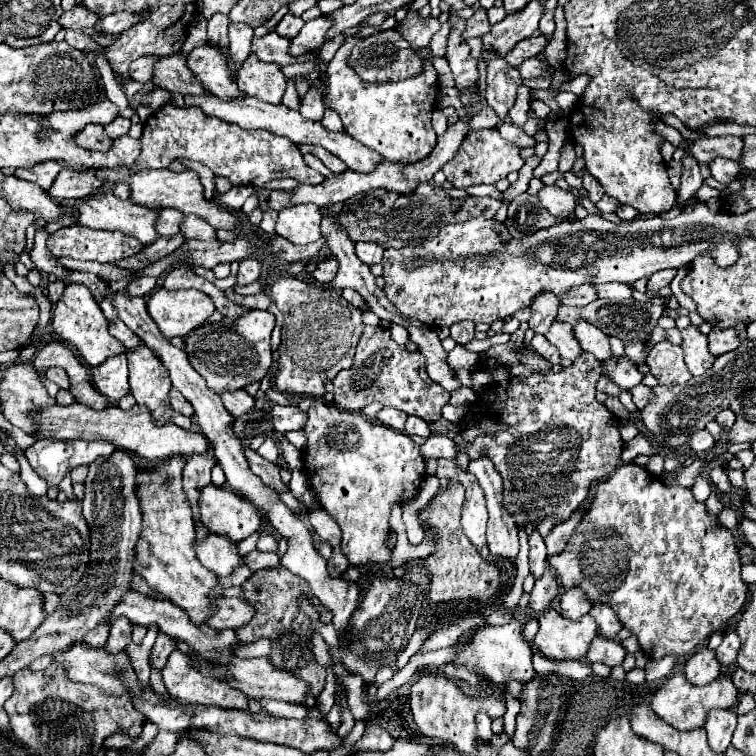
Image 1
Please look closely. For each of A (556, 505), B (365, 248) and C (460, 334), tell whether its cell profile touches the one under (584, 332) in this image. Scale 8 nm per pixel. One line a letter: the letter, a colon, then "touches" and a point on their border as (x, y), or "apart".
A: touches (593, 355)
B: apart
C: apart

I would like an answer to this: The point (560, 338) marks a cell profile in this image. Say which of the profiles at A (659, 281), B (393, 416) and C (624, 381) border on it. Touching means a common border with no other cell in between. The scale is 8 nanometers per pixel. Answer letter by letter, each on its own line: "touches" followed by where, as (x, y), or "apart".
A: apart
B: apart
C: apart

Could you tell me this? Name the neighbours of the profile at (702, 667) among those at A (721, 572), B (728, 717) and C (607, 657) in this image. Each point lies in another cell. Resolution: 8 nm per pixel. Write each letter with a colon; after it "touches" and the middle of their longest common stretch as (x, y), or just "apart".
A: touches (694, 652)
B: apart
C: apart

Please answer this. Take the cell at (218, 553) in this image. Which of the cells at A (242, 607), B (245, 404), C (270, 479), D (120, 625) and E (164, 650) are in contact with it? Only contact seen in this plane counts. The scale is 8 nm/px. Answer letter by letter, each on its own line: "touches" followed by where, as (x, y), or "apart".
A: apart
B: apart
C: apart
D: apart
E: apart

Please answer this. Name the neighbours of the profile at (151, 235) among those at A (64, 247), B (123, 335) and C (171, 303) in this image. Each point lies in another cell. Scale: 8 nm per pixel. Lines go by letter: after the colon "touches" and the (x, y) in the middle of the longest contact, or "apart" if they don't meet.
A: touches (113, 230)
B: apart
C: apart

